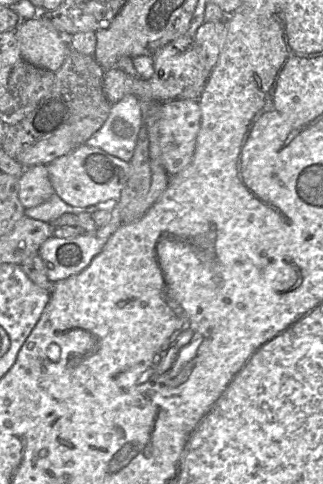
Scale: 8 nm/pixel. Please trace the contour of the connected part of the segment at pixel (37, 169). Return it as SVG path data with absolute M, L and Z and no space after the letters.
M34 165L24 169L18 182L18 198L24 208L42 204L54 192L46 165Z

